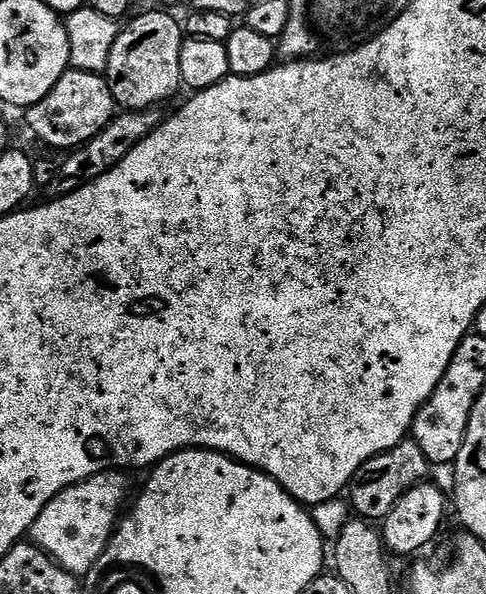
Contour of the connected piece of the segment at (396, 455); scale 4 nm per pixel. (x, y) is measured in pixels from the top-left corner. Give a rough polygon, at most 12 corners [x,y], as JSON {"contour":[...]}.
{"contour":[[413,441],[374,455],[351,479],[352,512],[382,521],[428,478]]}

